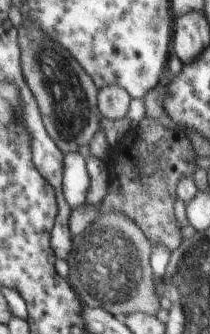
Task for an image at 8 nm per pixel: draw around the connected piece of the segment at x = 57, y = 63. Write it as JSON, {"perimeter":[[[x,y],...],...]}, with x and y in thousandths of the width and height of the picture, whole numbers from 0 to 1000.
{"perimeter":[[[138,51],[81,90],[110,237],[171,296],[219,401],[252,419],[290,458],[371,455],[381,437],[424,434],[476,377],[481,344],[457,311],[467,266],[424,222],[367,189],[343,162],[262,120],[248,120],[243,108],[214,99],[162,63],[148,63]]]}

